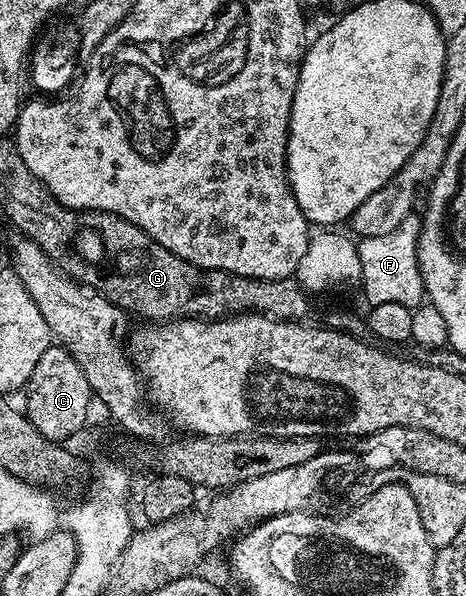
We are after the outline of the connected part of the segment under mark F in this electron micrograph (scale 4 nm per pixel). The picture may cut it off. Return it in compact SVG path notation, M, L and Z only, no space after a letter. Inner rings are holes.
M413 213L390 233L370 235L359 240L361 273L358 283L364 286L364 295L369 299L369 304L386 305L386 301L394 301L398 305L414 308L425 302L424 278L418 259L421 226L421 216Z

